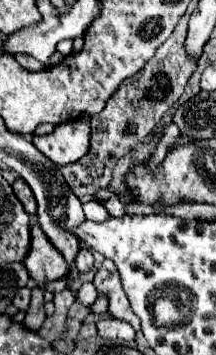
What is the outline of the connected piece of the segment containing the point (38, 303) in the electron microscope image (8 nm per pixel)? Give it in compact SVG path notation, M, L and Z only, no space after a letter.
M32 289L32 301L30 301L30 309L26 311L26 317L24 317L24 327L30 329L30 331L38 331L46 319L46 313L44 313L44 297L42 297L42 289Z

